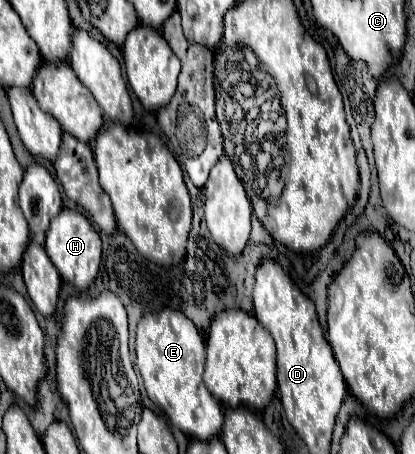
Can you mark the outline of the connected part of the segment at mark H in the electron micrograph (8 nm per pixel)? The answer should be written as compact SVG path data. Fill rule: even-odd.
M63 208L51 220L51 226L47 230L45 248L47 248L47 254L51 256L53 264L57 266L57 270L65 282L71 282L77 288L91 286L91 282L95 280L99 266L101 266L101 238L83 212Z

